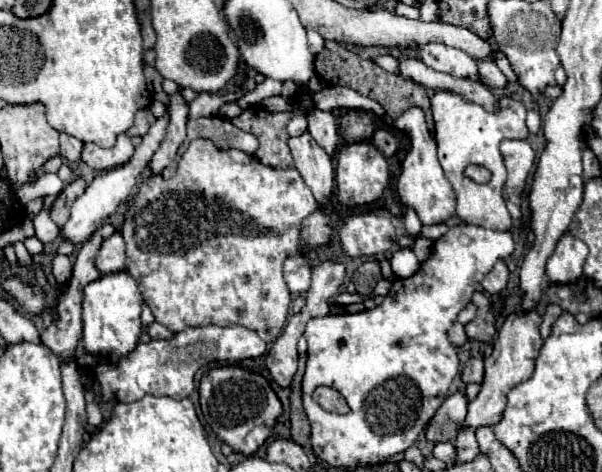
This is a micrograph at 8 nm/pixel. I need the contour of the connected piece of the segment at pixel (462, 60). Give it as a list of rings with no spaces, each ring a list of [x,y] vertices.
[[[430,42],[430,44],[416,46],[416,56],[428,68],[434,68],[438,72],[446,72],[446,74],[452,74],[458,78],[478,80],[474,60],[458,48],[452,48],[452,46],[440,44],[440,42]]]

